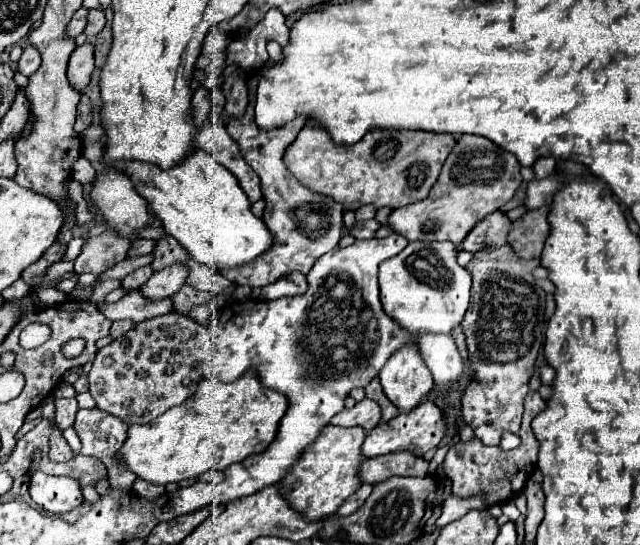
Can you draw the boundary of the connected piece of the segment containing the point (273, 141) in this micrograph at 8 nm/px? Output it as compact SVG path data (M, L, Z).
M261 74L249 78L249 82L247 82L249 92L251 92L251 96L249 96L251 102L247 106L247 112L239 120L229 120L227 130L229 130L231 138L239 144L239 150L241 150L241 156L245 158L245 162L261 178L261 192L263 192L263 198L267 202L263 222L273 232L275 244L263 256L253 260L251 264L245 264L241 268L221 270L221 274L227 280L231 280L233 284L237 284L237 286L247 284L253 288L267 286L267 284L275 282L277 278L291 274L291 272L307 274L319 256L323 256L325 252L329 252L331 248L335 248L339 244L339 238L343 234L343 208L337 202L333 202L331 198L321 196L321 194L305 188L287 170L287 166L283 162L283 152L297 138L299 130L305 126L305 118L299 116L297 120L293 120L281 128L267 130L267 132L257 128L257 124L253 120L253 94L255 94L259 76Z

